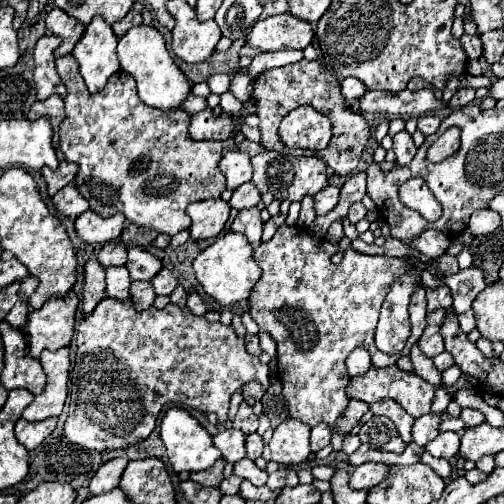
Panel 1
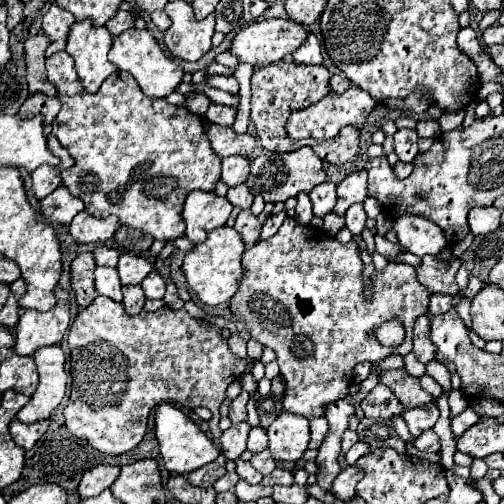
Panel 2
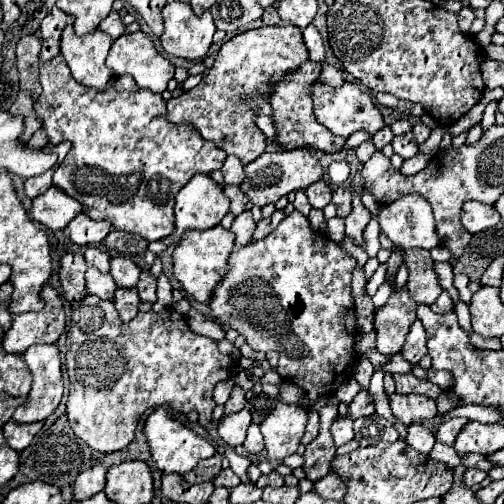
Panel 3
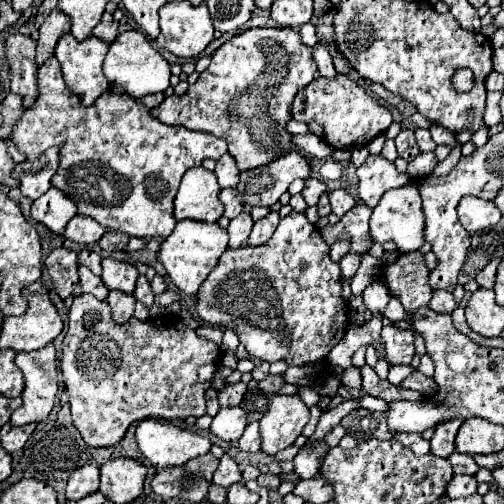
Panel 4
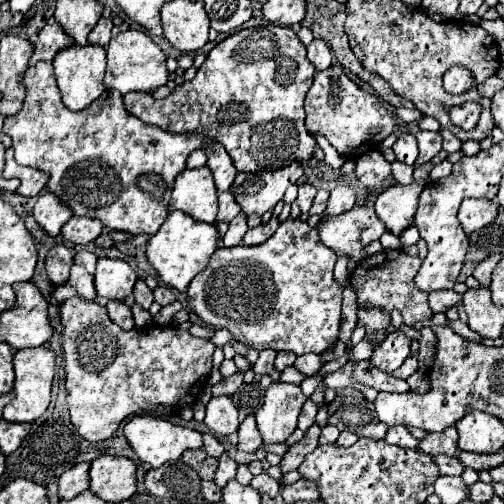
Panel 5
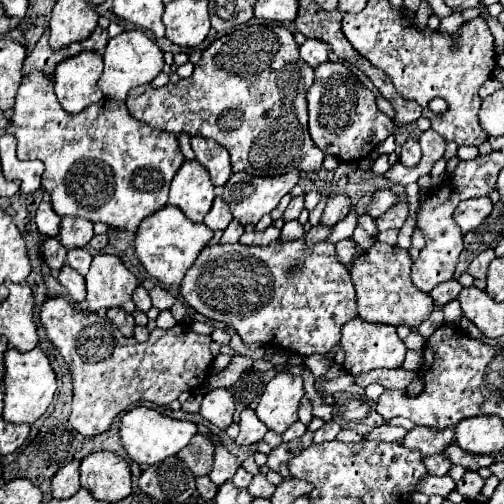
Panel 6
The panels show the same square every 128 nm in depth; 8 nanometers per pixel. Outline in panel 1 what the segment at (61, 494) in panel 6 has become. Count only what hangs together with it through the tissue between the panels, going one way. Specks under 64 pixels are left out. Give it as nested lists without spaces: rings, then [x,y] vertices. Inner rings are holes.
[[[114,458],[114,460],[102,464],[98,468],[98,472],[94,474],[94,478],[90,480],[90,486],[88,486],[90,494],[102,494],[102,492],[116,488],[128,462],[130,462],[128,458]]]

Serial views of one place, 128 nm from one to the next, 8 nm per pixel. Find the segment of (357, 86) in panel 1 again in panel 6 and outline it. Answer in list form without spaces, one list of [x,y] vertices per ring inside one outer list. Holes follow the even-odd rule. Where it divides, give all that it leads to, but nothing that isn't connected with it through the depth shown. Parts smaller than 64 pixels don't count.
[[[306,40],[306,42],[300,46],[300,58],[302,58],[308,66],[316,68],[318,64],[322,64],[322,62],[328,60],[328,46],[326,46],[324,42],[320,42],[320,40]]]

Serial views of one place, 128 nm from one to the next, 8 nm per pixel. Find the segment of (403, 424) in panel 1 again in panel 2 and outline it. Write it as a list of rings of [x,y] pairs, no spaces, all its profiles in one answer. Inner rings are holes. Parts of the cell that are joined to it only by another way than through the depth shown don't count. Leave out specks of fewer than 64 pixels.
[[[378,384],[372,392],[368,392],[368,396],[360,402],[360,408],[366,418],[382,418],[382,420],[400,416],[404,410],[404,406],[396,400],[392,390],[386,388],[384,384]]]

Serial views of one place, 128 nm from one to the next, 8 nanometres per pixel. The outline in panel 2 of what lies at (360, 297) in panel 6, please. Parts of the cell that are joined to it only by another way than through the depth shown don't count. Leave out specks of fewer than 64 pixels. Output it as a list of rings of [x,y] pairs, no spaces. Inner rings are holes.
[[[422,256],[420,266],[416,268],[418,282],[430,290],[430,294],[450,294],[456,296],[460,290],[454,282],[454,274],[460,268],[460,260],[440,262],[436,256]]]

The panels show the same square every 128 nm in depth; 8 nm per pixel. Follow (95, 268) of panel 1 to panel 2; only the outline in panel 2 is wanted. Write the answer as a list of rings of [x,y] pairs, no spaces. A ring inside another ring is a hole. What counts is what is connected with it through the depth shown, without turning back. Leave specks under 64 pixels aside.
[[[90,252],[78,254],[70,264],[70,282],[80,308],[86,308],[98,296],[92,284],[92,268],[94,268],[94,258]]]

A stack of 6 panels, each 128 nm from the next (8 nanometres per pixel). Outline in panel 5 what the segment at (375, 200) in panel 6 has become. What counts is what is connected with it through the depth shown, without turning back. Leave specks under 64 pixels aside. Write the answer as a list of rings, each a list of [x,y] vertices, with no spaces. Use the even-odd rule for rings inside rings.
[[[412,182],[410,186],[396,184],[382,192],[374,204],[376,216],[388,224],[388,230],[392,234],[400,234],[404,228],[414,224],[414,212],[418,204],[418,196],[422,192],[424,184]]]

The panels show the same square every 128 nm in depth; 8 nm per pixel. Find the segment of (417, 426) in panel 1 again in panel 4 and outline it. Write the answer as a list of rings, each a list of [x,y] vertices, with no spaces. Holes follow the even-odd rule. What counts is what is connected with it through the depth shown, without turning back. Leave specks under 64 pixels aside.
[[[364,364],[360,372],[362,372],[362,390],[370,396],[376,396],[382,400],[420,400],[422,398],[420,392],[414,392],[402,386],[394,386],[388,380],[382,380],[374,372],[374,368],[370,368],[368,364]]]

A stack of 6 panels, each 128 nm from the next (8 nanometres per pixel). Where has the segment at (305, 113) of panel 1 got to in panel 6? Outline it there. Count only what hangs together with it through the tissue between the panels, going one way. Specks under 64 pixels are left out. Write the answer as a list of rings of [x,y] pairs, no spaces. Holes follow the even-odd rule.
[[[324,62],[314,68],[316,78],[308,90],[308,112],[310,112],[310,136],[314,144],[326,154],[340,162],[364,160],[384,138],[394,132],[392,120],[376,108],[376,96],[370,92],[354,72],[342,62]]]

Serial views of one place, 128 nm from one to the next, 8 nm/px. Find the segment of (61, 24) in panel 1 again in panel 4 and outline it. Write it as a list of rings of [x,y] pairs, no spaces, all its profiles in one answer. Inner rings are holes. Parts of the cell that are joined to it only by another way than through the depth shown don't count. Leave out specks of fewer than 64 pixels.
[[[52,10],[50,16],[44,20],[40,26],[40,38],[38,38],[38,54],[36,54],[36,64],[42,66],[44,60],[54,56],[54,48],[58,40],[70,32],[70,20],[68,16],[60,14],[58,10]]]

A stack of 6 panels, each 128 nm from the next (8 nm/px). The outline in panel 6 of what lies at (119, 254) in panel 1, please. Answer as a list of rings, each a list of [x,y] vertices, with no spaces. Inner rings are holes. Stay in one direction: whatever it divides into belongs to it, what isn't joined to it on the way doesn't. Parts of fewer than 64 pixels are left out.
[[[74,248],[74,250],[68,250],[66,264],[72,266],[74,270],[78,270],[82,276],[88,274],[90,262],[92,262],[92,256],[90,256],[90,252],[88,252],[86,248]]]

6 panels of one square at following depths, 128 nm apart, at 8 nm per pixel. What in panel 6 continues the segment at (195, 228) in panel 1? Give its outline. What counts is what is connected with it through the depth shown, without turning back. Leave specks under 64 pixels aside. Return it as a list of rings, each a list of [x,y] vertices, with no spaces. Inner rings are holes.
[[[184,160],[170,184],[168,204],[178,206],[188,220],[202,222],[214,200],[208,172],[196,160]]]

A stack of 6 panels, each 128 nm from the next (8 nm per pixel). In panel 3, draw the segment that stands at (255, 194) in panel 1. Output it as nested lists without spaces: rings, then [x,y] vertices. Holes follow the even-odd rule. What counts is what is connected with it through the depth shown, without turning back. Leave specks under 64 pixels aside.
[[[224,186],[224,194],[230,200],[230,214],[238,216],[244,210],[248,198],[244,196],[244,192],[238,186]]]

